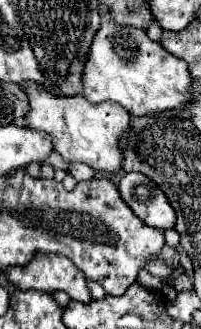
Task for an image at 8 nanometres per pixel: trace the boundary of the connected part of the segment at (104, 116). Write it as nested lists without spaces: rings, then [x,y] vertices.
[[[25,82],[23,90],[29,96],[29,112],[25,114],[25,128],[41,130],[53,138],[53,150],[59,152],[67,162],[83,162],[93,170],[115,172],[121,170],[121,148],[117,146],[123,130],[129,126],[129,114],[115,102],[89,104],[81,94],[77,96],[55,96],[37,82]]]

